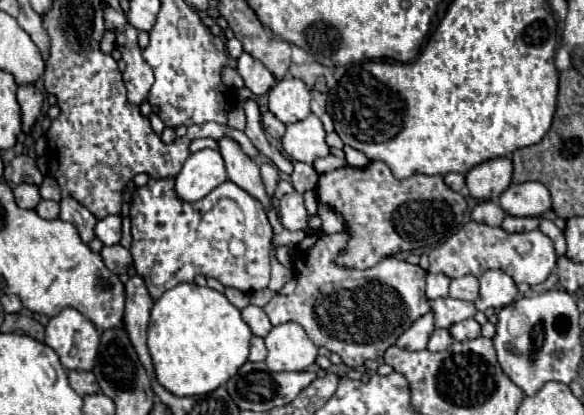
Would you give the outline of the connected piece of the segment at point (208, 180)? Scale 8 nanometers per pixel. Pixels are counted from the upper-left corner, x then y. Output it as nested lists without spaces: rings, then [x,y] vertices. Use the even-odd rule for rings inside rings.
[[[202,149],[192,153],[176,175],[176,193],[180,199],[192,203],[206,197],[226,179],[222,155],[216,149]]]

